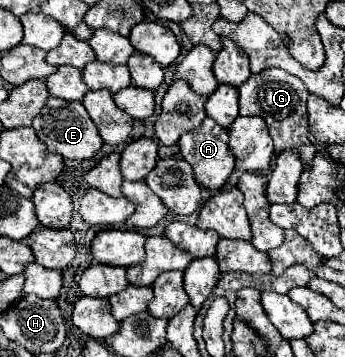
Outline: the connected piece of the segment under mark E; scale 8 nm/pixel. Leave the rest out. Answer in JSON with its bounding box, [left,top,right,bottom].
[31,97,103,161]

